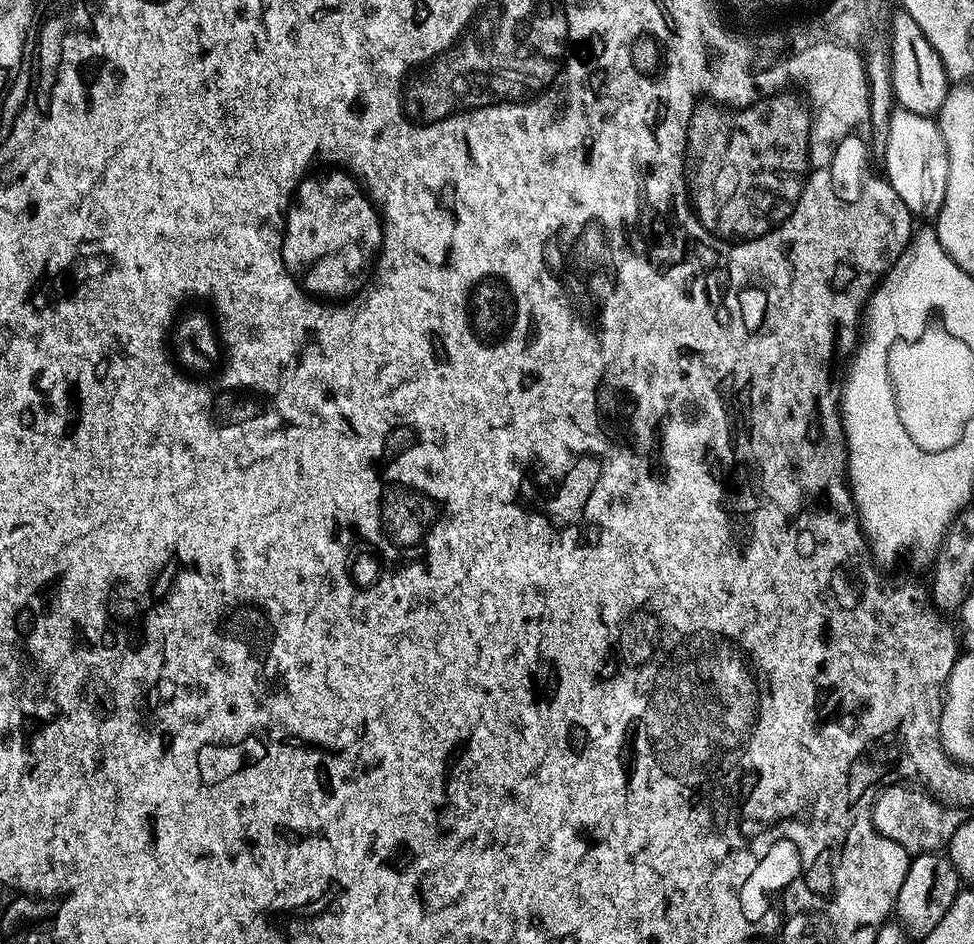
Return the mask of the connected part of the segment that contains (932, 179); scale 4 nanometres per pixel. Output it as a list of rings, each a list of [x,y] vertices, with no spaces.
[[[896,106],[890,114],[890,136],[887,143],[887,149],[882,168],[888,171],[888,188],[898,194],[898,198],[902,198],[905,204],[908,200],[908,176],[928,176],[924,178],[926,188],[944,195],[946,192],[946,178],[947,178],[947,150],[946,144],[942,140],[939,132],[939,126],[935,119],[919,116],[910,110]]]

